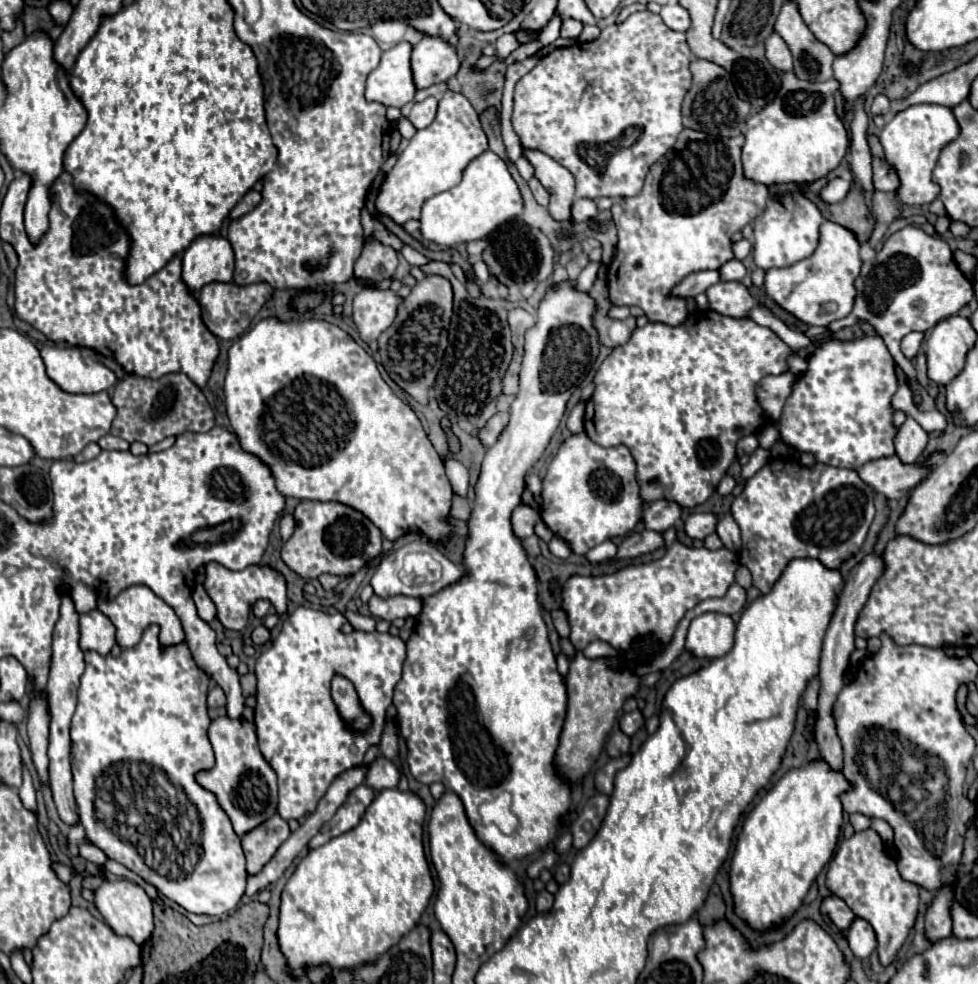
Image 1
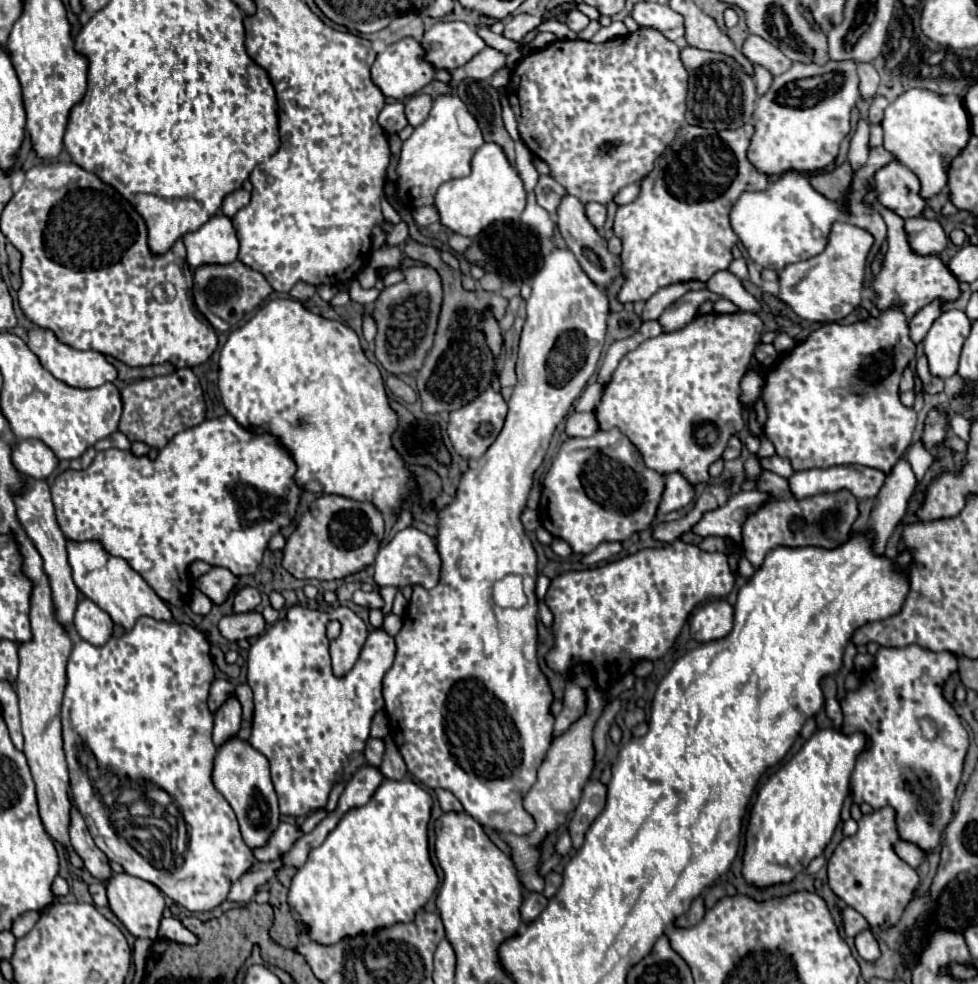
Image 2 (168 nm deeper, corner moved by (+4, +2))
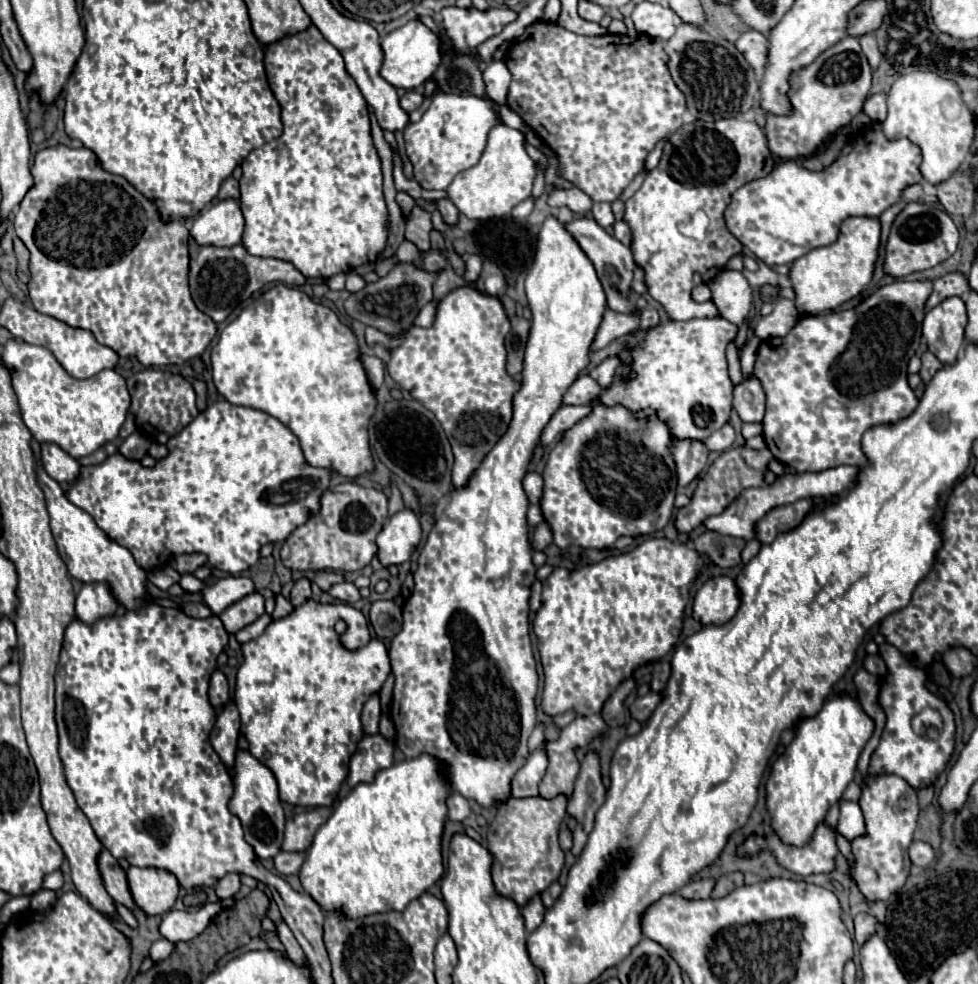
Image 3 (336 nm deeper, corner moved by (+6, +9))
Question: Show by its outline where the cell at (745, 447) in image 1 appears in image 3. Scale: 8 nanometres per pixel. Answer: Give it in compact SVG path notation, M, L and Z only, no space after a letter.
M725 424L721 430L717 430L713 436L709 436L709 440L705 440L705 446L711 452L725 452L733 446L733 442L735 442L735 432L733 432L731 424Z

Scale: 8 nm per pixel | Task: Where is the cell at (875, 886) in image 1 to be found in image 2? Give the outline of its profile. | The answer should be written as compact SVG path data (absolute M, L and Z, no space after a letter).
M877 809L861 817L859 831L851 837L845 837L837 845L827 865L829 887L835 891L839 899L843 899L855 911L859 911L867 919L871 929L885 929L889 925L895 925L919 883L917 871L909 867L903 859L899 859L893 851L893 845L897 841L899 833L895 823L895 809Z

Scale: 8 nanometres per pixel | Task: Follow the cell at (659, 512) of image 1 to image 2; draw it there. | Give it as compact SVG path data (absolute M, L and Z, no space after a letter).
M679 471L665 477L665 493L659 505L659 513L683 509L695 497L695 485Z

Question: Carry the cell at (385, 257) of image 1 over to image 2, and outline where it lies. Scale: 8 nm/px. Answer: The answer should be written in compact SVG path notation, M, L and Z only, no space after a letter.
M399 221L399 223L393 227L391 235L387 237L387 243L389 243L389 245L401 245L401 243L403 243L407 237L409 237L407 223L405 223L405 221Z

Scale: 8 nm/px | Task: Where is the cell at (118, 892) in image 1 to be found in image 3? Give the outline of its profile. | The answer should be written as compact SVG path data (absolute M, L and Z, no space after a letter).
M137 868L127 870L127 882L135 906L145 916L161 916L169 912L179 894L179 882L173 874L159 868Z

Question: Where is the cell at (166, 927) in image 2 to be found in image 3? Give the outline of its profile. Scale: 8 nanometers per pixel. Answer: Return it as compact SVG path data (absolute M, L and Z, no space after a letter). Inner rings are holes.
M220 902L205 903L199 909L189 911L172 909L165 914L161 934L172 943L188 942L197 938L222 910ZM183 936L183 938L173 938Z

